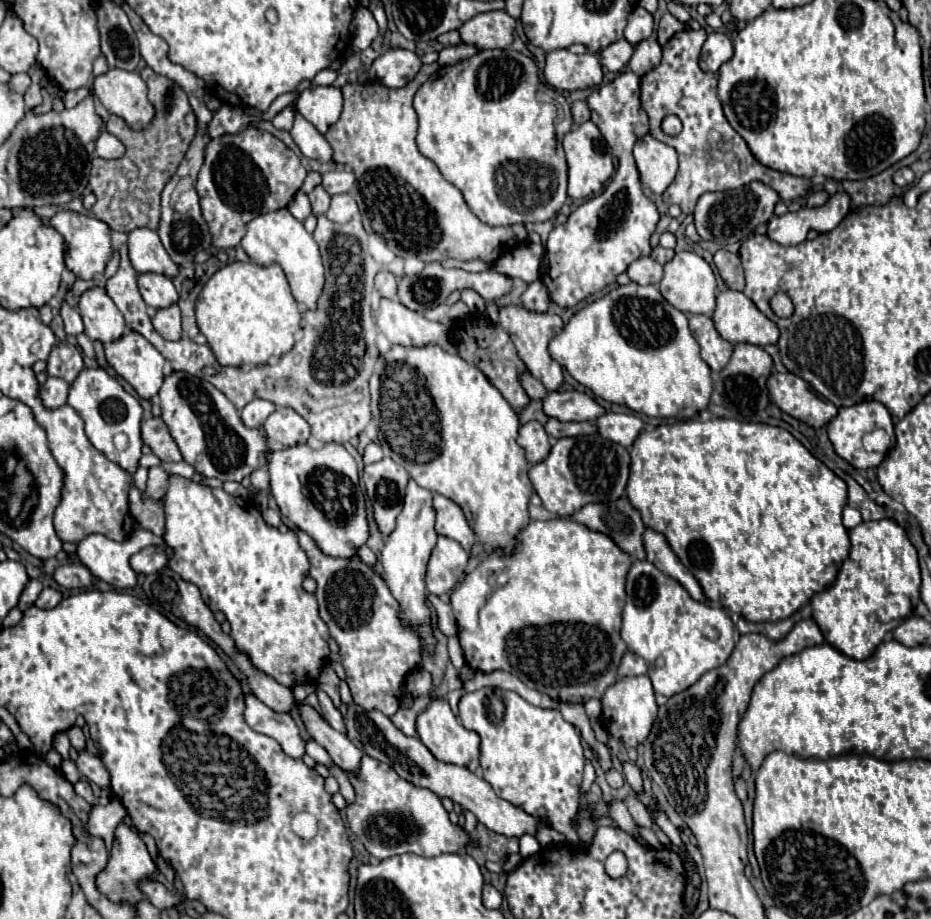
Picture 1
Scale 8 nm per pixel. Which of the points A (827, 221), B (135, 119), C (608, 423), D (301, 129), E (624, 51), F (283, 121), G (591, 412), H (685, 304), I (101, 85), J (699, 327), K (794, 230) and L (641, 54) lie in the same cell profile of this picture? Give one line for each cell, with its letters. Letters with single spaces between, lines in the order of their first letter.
A K
B I
C
D
E
F
G
H
J
L

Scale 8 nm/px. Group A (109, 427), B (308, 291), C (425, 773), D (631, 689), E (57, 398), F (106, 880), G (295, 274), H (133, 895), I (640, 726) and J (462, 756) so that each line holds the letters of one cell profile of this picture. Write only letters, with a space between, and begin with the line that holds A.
A
B G
C
D I
E
F H
J

